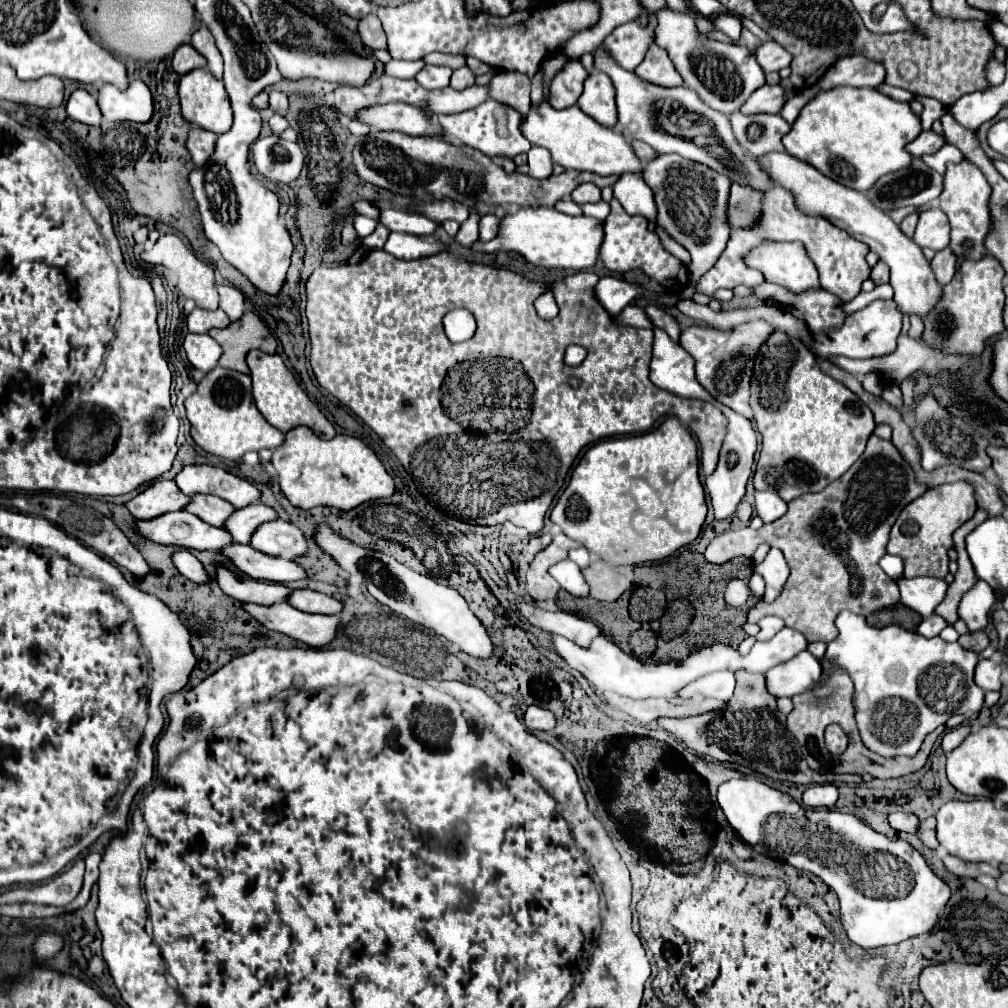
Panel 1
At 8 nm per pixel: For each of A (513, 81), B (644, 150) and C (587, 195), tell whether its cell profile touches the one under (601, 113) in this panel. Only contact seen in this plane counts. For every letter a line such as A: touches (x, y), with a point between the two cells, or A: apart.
A: apart
B: apart
C: apart

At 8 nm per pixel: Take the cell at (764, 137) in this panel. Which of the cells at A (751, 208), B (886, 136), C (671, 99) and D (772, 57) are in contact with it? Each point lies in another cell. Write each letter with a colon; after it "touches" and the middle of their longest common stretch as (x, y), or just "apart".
A: apart
B: touches (783, 136)
C: touches (737, 140)
D: apart

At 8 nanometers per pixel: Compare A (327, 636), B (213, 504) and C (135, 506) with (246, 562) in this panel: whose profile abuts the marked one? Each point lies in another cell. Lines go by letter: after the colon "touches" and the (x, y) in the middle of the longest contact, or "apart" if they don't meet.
A: apart
B: apart
C: apart

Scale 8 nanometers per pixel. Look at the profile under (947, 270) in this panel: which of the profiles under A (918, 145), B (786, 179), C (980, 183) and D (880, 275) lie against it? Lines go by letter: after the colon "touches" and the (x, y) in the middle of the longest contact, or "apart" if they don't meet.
A: apart
B: touches (934, 275)
C: touches (953, 252)
D: apart

